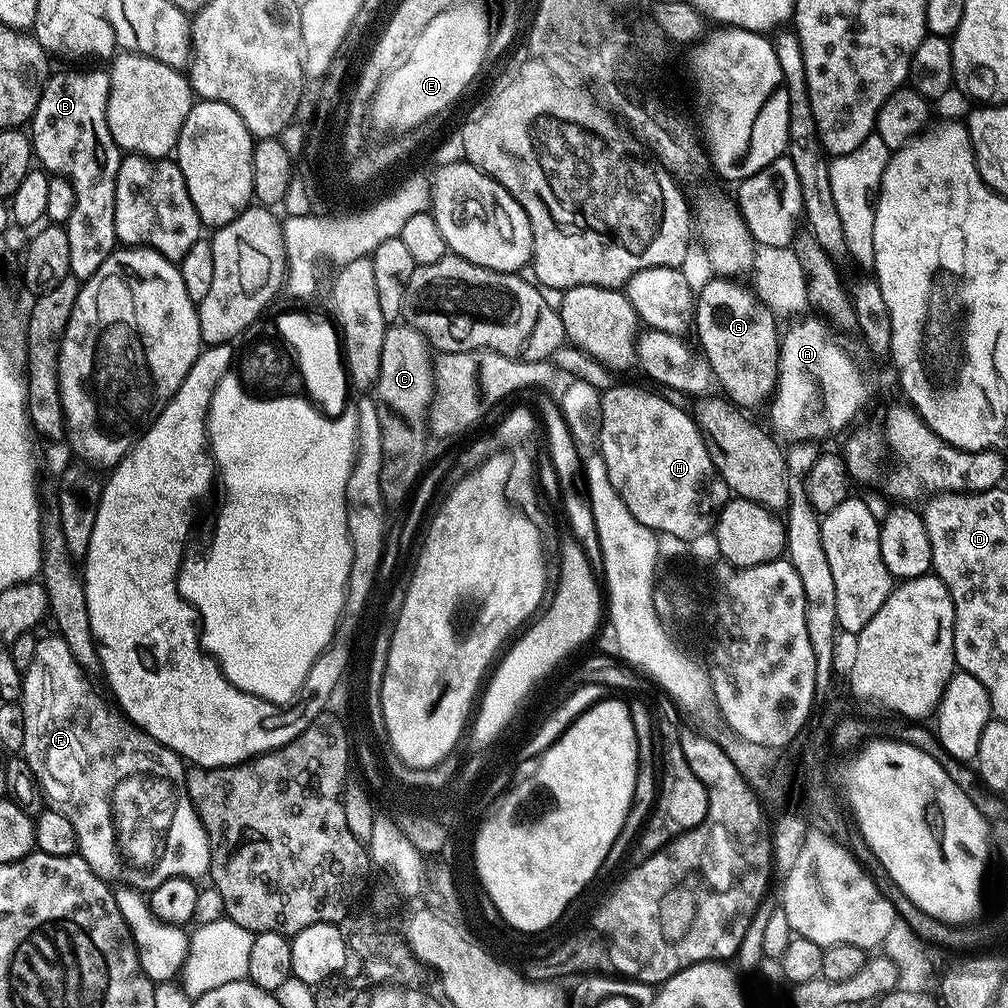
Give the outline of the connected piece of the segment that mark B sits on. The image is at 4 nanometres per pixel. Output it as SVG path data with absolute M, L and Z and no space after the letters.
M56 72L49 75L44 83L42 98L34 110L30 121L30 139L35 159L44 164L52 164L51 171L68 177L74 186L74 214L66 222L70 238L70 273L83 282L96 273L98 266L106 262L111 252L117 251L116 223L116 179L122 159L122 149L114 142L106 118L110 82L108 72Z

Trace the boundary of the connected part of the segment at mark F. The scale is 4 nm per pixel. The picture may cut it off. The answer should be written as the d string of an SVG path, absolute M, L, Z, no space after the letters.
M51 634L45 638L37 639L34 650L34 662L24 671L24 694L22 707L24 721L26 722L26 738L24 739L24 761L30 766L30 770L36 775L36 783L40 785L43 795L49 796L57 805L62 806L62 811L70 818L70 822L76 831L76 847L78 854L92 868L97 876L109 882L118 881L121 885L131 886L134 889L151 890L159 886L164 880L172 876L185 876L187 880L199 881L208 876L210 866L210 842L204 829L204 823L192 805L192 799L188 796L188 781L186 779L186 764L182 757L173 749L158 741L147 732L136 727L127 716L121 714L111 703L107 704L98 693L92 689L89 673L81 668L80 664L70 652L70 646L59 634Z

